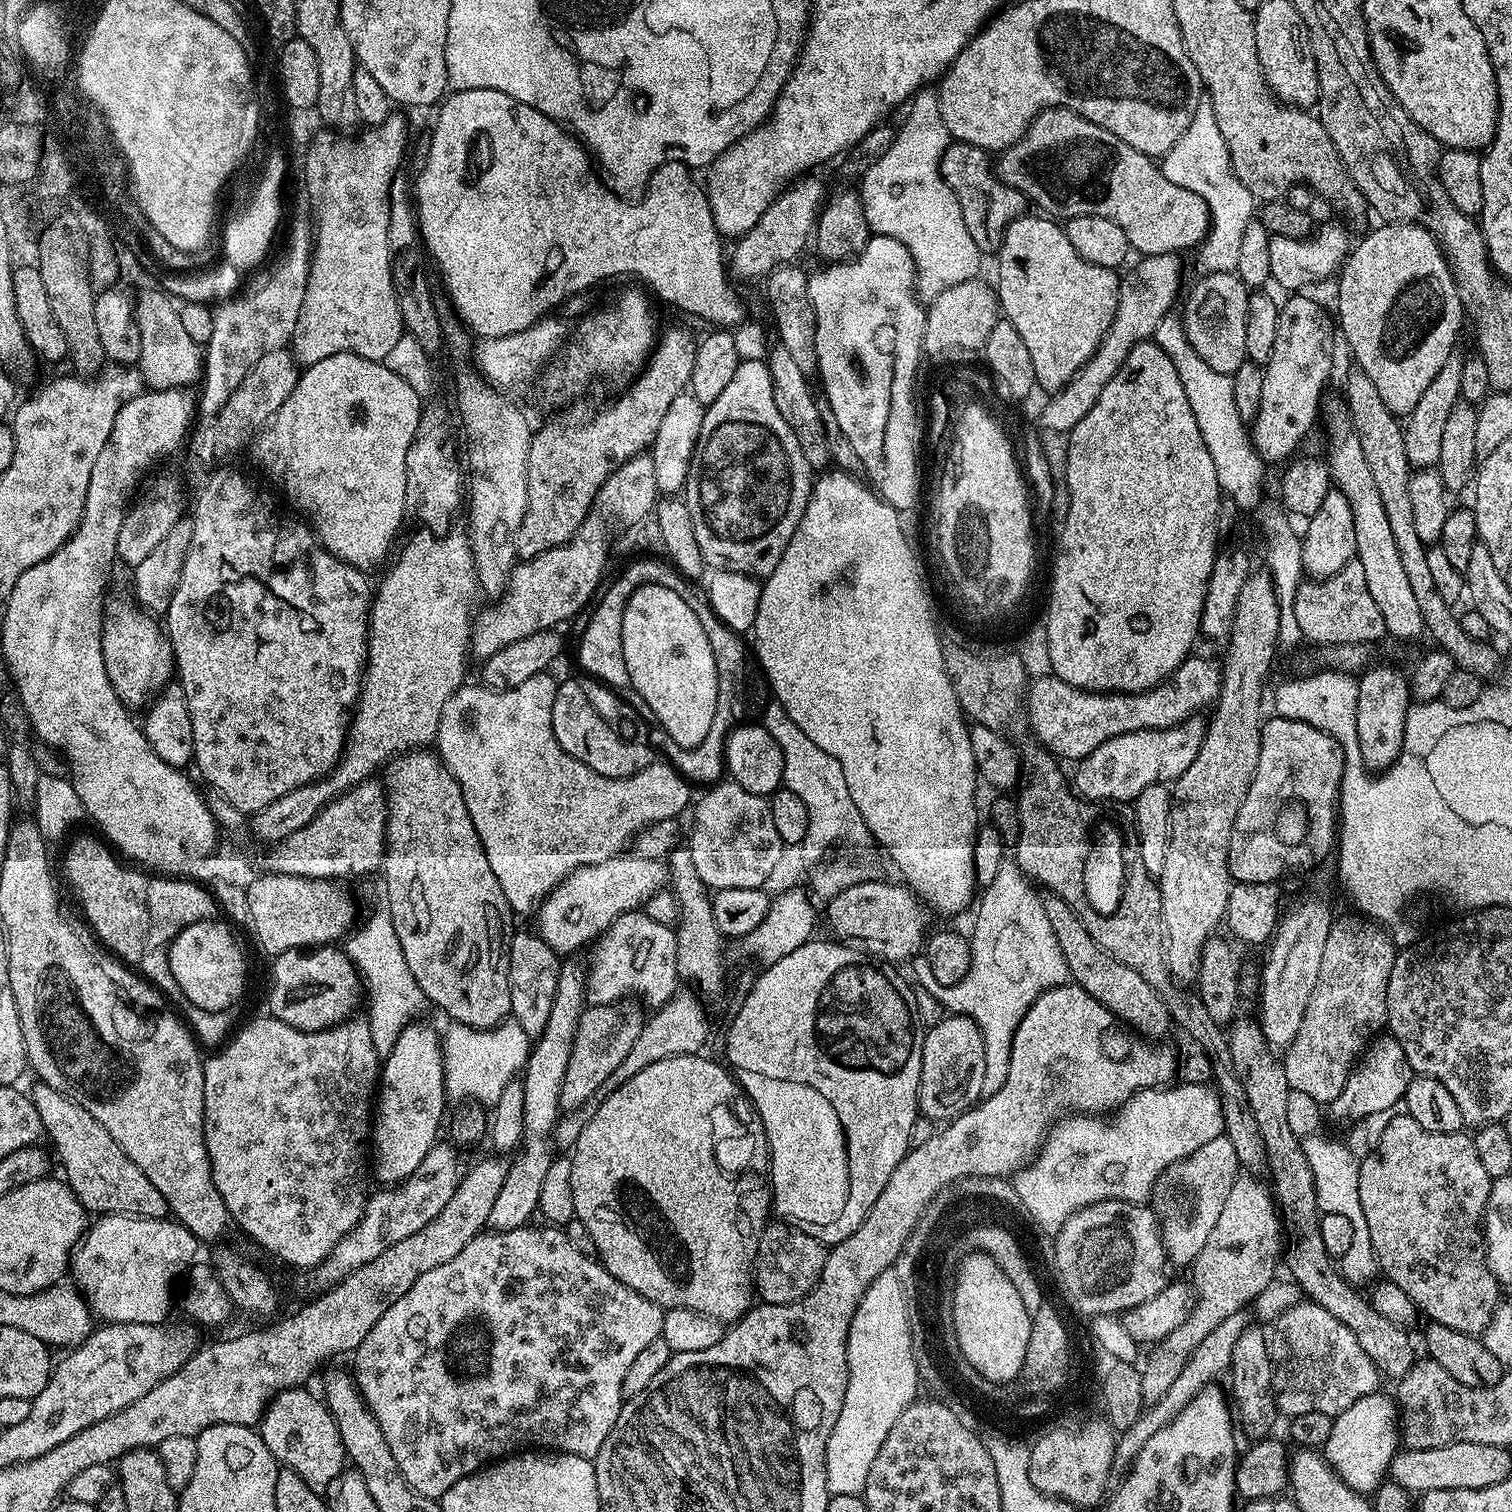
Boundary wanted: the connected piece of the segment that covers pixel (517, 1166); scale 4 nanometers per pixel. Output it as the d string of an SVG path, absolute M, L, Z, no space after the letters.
M568 966L561 967L550 1019L543 1034L531 1045L528 1062L522 1069L525 1088L523 1147L519 1149L520 1154L515 1159L511 1159L506 1182L502 1182L502 1190L498 1190L498 1198L494 1198L494 1206L490 1206L487 1223L489 1229L509 1232L515 1228L523 1228L531 1221L528 1219L532 1215L534 1217L537 1215L542 1181L545 1180L546 1170L550 1170L554 1159L554 1146L549 1133L553 1131L562 1115L560 1106L562 1078L566 1074L566 1066L572 1053L572 1039L576 1033L576 1023L584 1009L585 998L586 984L583 975L573 972Z

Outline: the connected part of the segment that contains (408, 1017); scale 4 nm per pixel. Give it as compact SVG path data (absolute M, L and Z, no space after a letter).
M382 876L376 878L374 896L373 915L363 924L362 929L351 938L349 944L346 945L346 951L364 979L366 998L367 1001L368 998L370 1000L370 1012L368 1016L366 1015L366 1023L370 1030L372 1049L376 1051L377 1056L384 1058L394 1050L394 1042L401 1036L402 1030L419 1019L419 1015L425 1009L428 1010L430 1005L425 992L418 986L414 974L410 971L410 966L406 963L406 956L402 953L401 942L398 941L398 934L394 931L393 918L390 916L387 885Z

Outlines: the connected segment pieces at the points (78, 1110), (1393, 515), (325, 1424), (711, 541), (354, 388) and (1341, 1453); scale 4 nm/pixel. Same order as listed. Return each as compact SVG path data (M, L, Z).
M36 1082L36 1085L30 1089L30 1095L40 1115L41 1129L46 1136L52 1139L52 1144L56 1147L55 1159L57 1161L60 1159L60 1164L64 1167L63 1179L80 1199L80 1205L85 1210L89 1213L96 1212L95 1214L111 1214L113 1216L145 1216L151 1220L163 1220L169 1215L166 1198L162 1198L162 1194L158 1194L158 1190L150 1182L146 1173L138 1170L138 1166L134 1166L134 1162L130 1162L130 1158L126 1158L122 1146L118 1146L118 1142L114 1142L114 1138L110 1138L110 1134L106 1134L102 1122L98 1122L89 1112L82 1110L82 1106L78 1106L68 1096L54 1090L49 1084Z
M1352 366L1349 370L1348 377L1344 380L1342 395L1348 403L1352 425L1358 434L1358 443L1362 445L1362 454L1366 454L1366 462L1370 465L1370 475L1378 485L1378 494L1382 497L1382 507L1386 510L1386 518L1398 546L1398 555L1406 579L1410 582L1410 590L1418 602L1418 610L1422 613L1424 632L1432 635L1432 640L1436 643L1433 645L1439 651L1445 652L1456 668L1481 678L1495 677L1502 668L1502 653L1491 643L1483 644L1482 641L1475 640L1452 613L1455 612L1453 605L1447 604L1442 594L1438 594L1438 586L1434 586L1428 548L1422 538L1418 538L1414 527L1414 509L1410 503L1410 478L1414 469L1406 458L1406 442L1401 421L1395 412L1388 409L1386 402L1382 402L1378 386L1370 382L1370 378L1359 366Z
M307 1387L288 1388L276 1395L264 1410L258 1425L262 1442L276 1459L277 1465L294 1470L310 1490L327 1493L330 1482L345 1471L346 1457L342 1434L330 1414L328 1405L319 1395L307 1392Z
M741 360L738 370L734 370L734 378L723 388L722 395L714 398L714 402L705 407L702 430L698 434L698 442L690 462L688 480L682 489L682 501L689 508L694 535L698 540L698 548L705 565L712 570L730 570L747 576L767 578L774 570L774 566L778 566L786 546L790 546L790 538L794 538L794 530L798 530L798 522L802 522L802 514L806 514L813 483L814 469L806 462L806 454L802 454L802 446L798 446L798 438L794 438L794 430L786 426L786 418L782 418L782 413L778 411L778 405L774 402L774 386L767 363L764 360Z
M339 352L330 358L322 358L322 362L314 362L307 365L301 371L300 380L294 386L290 398L282 402L282 406L276 411L267 425L266 433L255 437L256 445L252 448L252 456L256 464L284 491L284 496L301 512L299 515L310 525L315 537L321 546L332 556L344 560L350 566L354 566L362 573L371 573L371 568L376 568L388 556L392 548L392 539L404 520L404 512L408 508L406 502L406 450L410 450L410 442L418 430L418 422L422 411L422 398L414 390L410 390L407 382L402 382L394 370L388 368L387 363L370 358L362 358L353 352Z
M1382 1392L1366 1394L1366 1398L1358 1398L1354 1406L1337 1414L1332 1421L1330 1438L1322 1449L1324 1459L1336 1475L1361 1494L1375 1493L1384 1483L1402 1440L1398 1431L1398 1405L1391 1395L1383 1396Z

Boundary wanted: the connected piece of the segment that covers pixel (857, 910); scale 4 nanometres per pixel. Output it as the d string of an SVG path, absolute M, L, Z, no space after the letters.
M880 878L865 880L862 884L851 884L849 888L835 893L829 899L832 901L828 904L828 920L832 923L833 930L840 935L837 937L863 946L873 957L901 962L900 960L906 959L916 947L921 947L921 905L903 883L883 884L882 881Z

